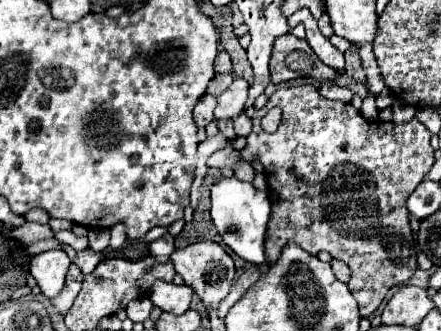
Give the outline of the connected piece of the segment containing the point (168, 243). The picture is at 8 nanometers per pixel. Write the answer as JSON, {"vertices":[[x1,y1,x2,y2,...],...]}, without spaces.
{"vertices":[[168,233,164,235,162,239,150,243,150,255,158,261,158,263,168,263,170,261,170,255,174,253,174,237]]}

